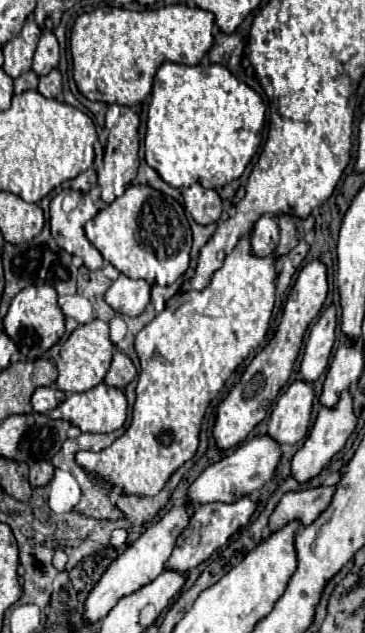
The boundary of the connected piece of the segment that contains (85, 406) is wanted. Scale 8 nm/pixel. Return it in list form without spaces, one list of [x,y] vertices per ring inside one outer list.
[[[97,384],[95,388],[81,392],[81,394],[69,394],[55,410],[49,412],[49,416],[53,420],[67,420],[73,426],[77,426],[81,432],[89,432],[89,434],[109,434],[115,432],[117,428],[121,428],[125,424],[127,418],[127,398],[123,394],[123,390],[111,388],[107,384]]]

